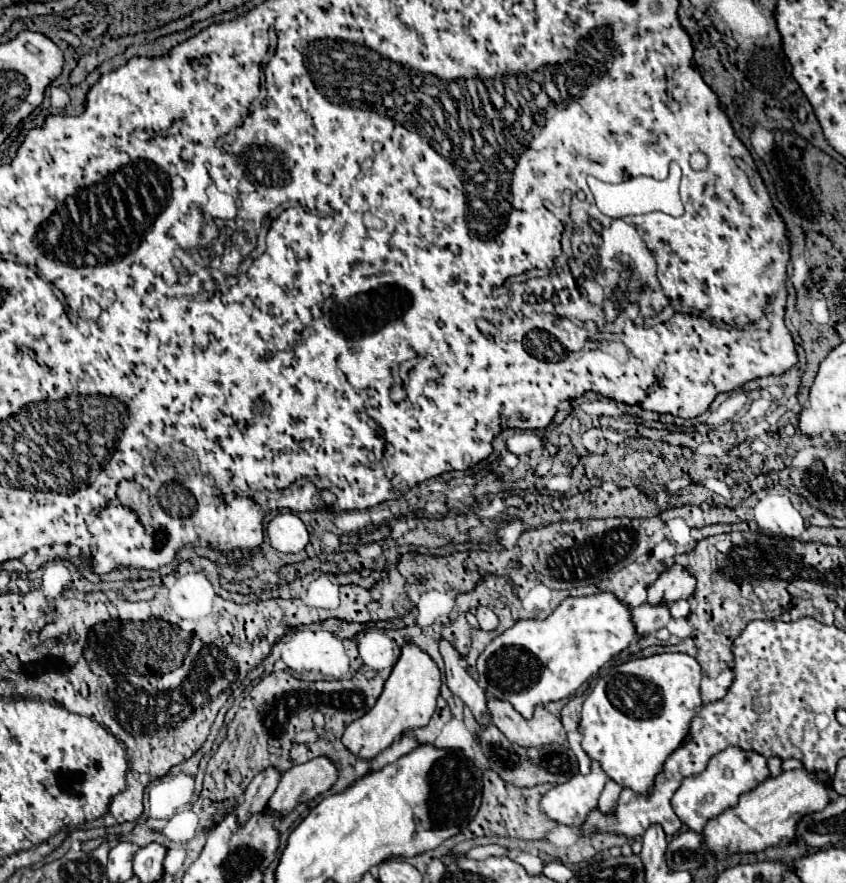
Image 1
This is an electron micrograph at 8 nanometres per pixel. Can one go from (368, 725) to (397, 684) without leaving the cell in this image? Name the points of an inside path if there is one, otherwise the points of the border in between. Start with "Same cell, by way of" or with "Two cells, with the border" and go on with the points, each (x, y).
Same cell, by way of (385, 706)

